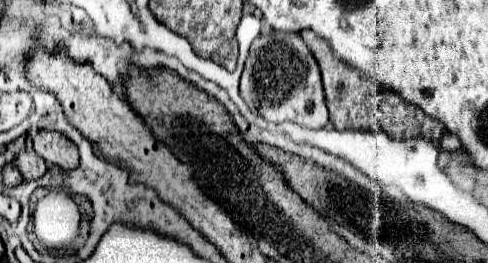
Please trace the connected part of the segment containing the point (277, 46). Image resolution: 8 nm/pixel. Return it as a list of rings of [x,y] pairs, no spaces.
[[[268,32],[260,34],[252,42],[240,78],[240,96],[252,112],[258,112],[274,124],[284,120],[308,128],[324,128],[328,124],[328,108],[322,90],[320,68],[300,34]]]

